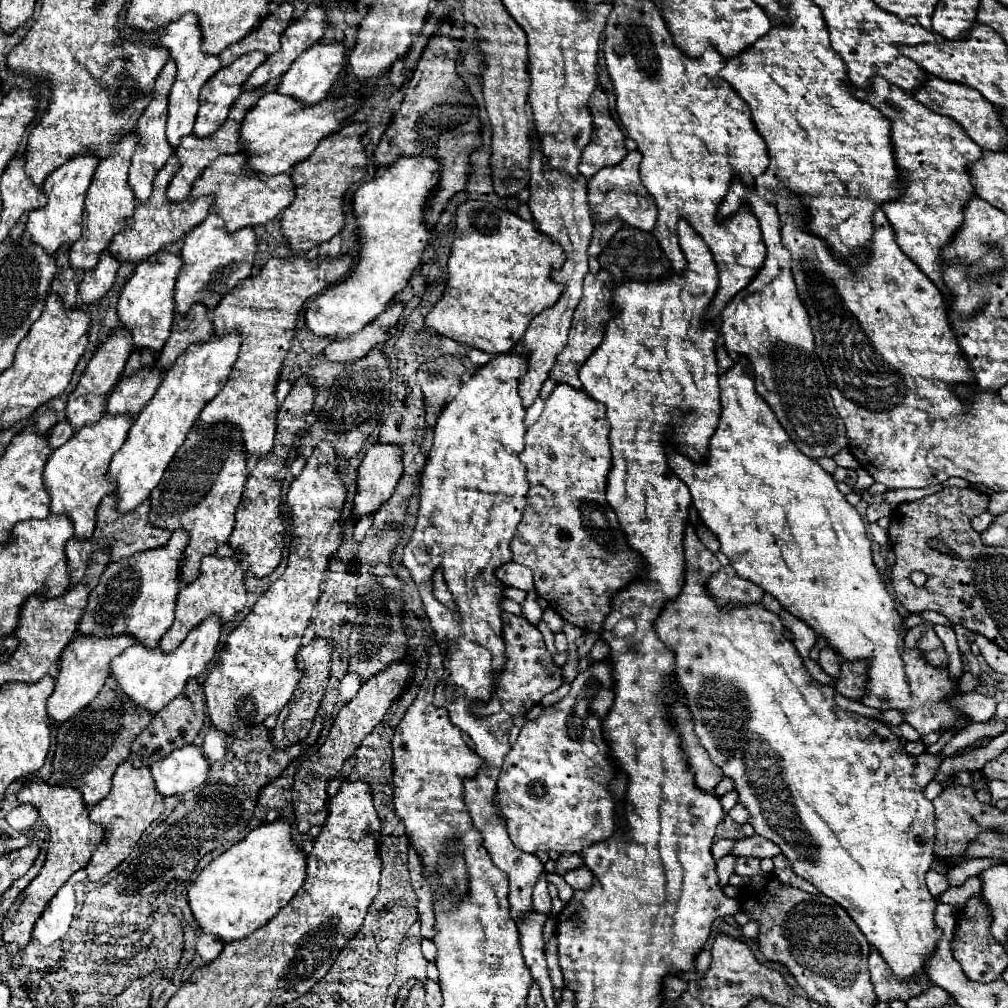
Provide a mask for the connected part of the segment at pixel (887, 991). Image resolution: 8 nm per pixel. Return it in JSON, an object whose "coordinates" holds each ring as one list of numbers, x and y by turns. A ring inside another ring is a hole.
{"coordinates":[[876,949,870,951,868,969,872,975,872,985,874,985,874,991,878,995,878,1001,886,1001,886,1003,890,1003,894,999,908,1001,910,997,916,997,922,991,926,991,926,987,930,987,928,975,920,975,920,977,914,977,910,981,896,979]]}

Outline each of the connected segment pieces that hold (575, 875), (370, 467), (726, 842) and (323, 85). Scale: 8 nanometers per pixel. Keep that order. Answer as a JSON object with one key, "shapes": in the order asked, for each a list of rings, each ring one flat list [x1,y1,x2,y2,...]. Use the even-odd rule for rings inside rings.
{"shapes":[[[582,865,582,867,576,867,576,869,568,871,568,873,564,875,564,879,566,879,566,883,568,883,572,889,586,889,586,887,590,887,590,883,592,883,592,873]],[[396,443,370,445,358,467,354,517,358,519,366,513,378,511,380,505,392,497,402,473,402,447]],[[718,839,718,841,714,841,714,847,712,847,712,855,714,855,714,859,718,861,720,857,728,855,732,843,734,843,732,839]],[[316,43,292,63,292,67,280,79,278,93,292,95,294,99,298,99,306,105,318,103,320,99,324,99,328,95,334,81,340,77,340,71,344,71,344,65,346,65,344,43]]]}

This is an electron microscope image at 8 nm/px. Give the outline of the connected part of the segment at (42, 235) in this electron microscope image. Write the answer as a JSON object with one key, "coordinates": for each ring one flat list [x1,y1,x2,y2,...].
{"coordinates":[[92,151,78,153,78,155,74,155,74,159,66,161,62,167,54,169,48,175,48,179,44,181,44,191,48,195,48,201,44,207,30,211,30,219,26,223,26,233,30,233,32,241,42,245,50,255,54,255,62,243,74,243,78,239,78,235,82,233,84,197,86,197,86,191,88,191,88,185,92,181,98,161,100,159,94,157]]}

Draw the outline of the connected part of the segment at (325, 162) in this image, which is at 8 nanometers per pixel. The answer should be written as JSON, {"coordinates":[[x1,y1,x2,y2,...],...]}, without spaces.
{"coordinates":[[366,123,344,125,340,131,326,137,306,161,292,169,296,199,282,211,282,235,288,239,294,253,308,253,312,247,330,241,344,227,344,193,352,183,364,177,368,167,362,143,366,131]]}

